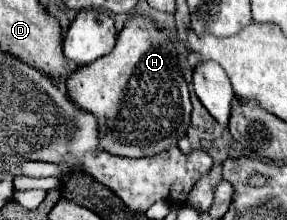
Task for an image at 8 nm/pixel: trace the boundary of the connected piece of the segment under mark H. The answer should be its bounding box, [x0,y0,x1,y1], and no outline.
[66,19,190,159]

